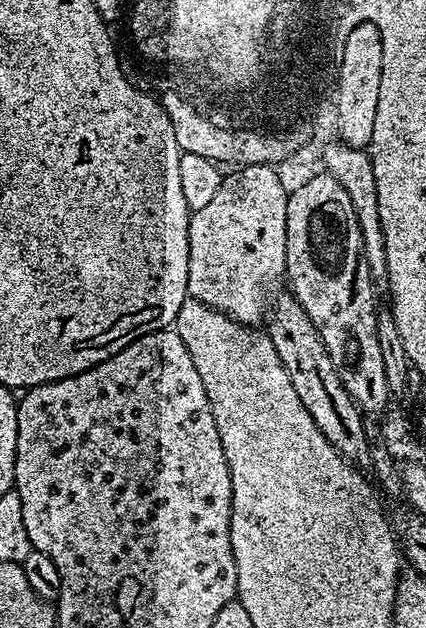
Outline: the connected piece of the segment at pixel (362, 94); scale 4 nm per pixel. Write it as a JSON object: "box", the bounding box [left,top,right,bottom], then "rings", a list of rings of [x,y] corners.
{"box":[335,23,382,148],"rings":[[[360,23],[342,49],[338,73],[339,114],[335,138],[347,146],[367,148],[374,137],[374,117],[378,113],[378,85],[382,81],[382,33],[372,23]]]}

